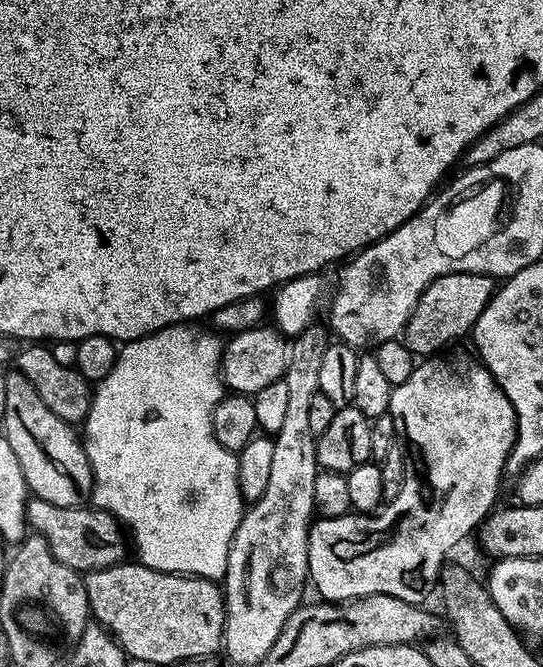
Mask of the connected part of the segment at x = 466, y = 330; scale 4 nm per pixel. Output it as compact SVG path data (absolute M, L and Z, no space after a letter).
M451 272L438 276L418 298L410 318L406 322L402 339L412 355L417 358L431 358L443 353L451 340L471 333L482 310L491 300L494 280L478 272Z

